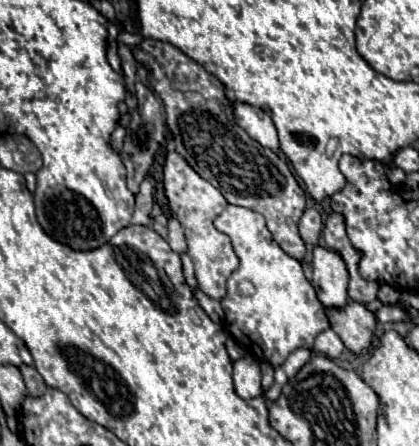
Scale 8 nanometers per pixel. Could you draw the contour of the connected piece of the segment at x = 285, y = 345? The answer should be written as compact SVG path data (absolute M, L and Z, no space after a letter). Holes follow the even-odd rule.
M228 205L214 225L232 239L234 251L240 257L240 267L228 278L227 294L221 300L228 331L242 347L260 361L268 361L274 369L280 367L294 349L304 347L314 351L316 335L326 331L330 321L314 287L304 277L302 263L280 249L266 227L266 219L252 209ZM246 281L250 283L248 291L242 287Z

